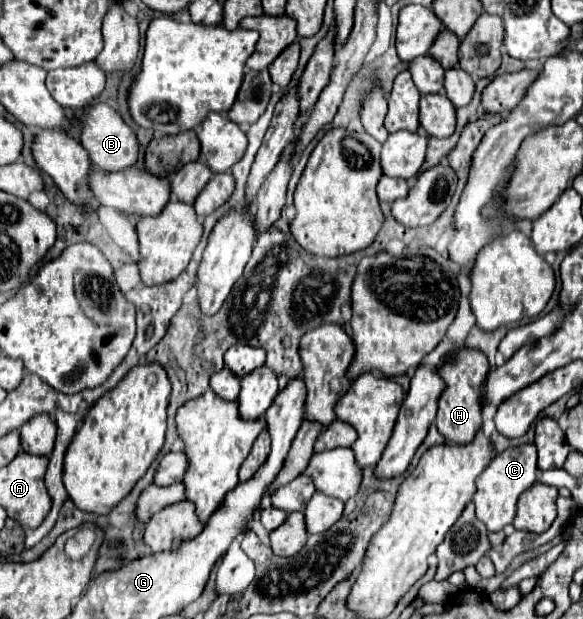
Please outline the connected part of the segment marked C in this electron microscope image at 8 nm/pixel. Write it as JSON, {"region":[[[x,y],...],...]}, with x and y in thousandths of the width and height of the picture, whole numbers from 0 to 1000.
{"region":[[[894,717],[883,724],[870,724],[839,746],[839,753],[818,772],[818,795],[811,805],[818,817],[818,837],[835,850],[839,859],[863,856],[870,847],[880,843],[887,808],[904,788],[918,782],[918,763],[921,763],[918,717]]]}

